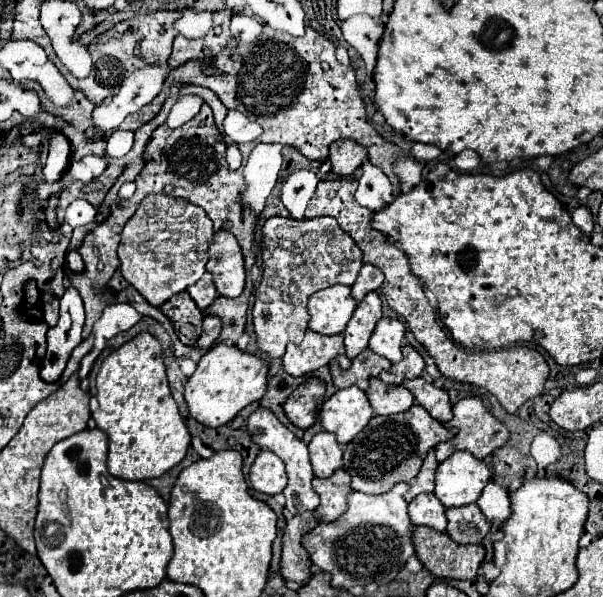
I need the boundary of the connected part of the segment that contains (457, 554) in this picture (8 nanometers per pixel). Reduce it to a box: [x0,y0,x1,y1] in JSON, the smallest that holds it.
[411,526,485,580]

